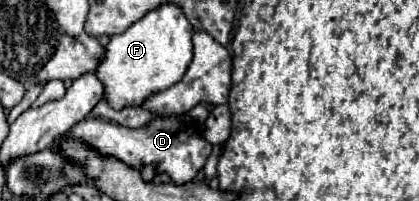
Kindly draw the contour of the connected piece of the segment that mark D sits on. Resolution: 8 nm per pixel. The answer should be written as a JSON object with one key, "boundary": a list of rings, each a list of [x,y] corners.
{"boundary":[[[197,30],[193,34],[193,44],[195,44],[195,56],[185,72],[183,80],[173,84],[171,88],[153,94],[143,108],[151,110],[157,114],[155,120],[151,120],[143,128],[127,128],[121,124],[111,124],[101,118],[85,118],[77,122],[67,136],[69,138],[79,138],[85,140],[89,146],[99,150],[105,156],[115,156],[123,160],[125,164],[133,168],[141,168],[145,164],[155,162],[157,172],[167,172],[175,184],[185,184],[197,176],[197,172],[203,168],[205,160],[211,154],[211,144],[197,134],[195,128],[185,126],[181,122],[181,114],[197,106],[201,100],[225,100],[229,98],[229,88],[231,88],[231,54],[225,46],[217,44],[207,32]]]}

